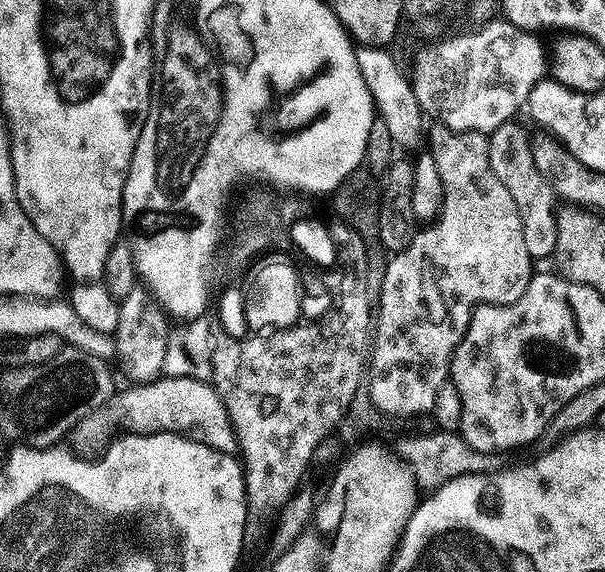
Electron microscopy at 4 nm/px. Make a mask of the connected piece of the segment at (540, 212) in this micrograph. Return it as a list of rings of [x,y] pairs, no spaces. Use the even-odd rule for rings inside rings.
[[[505,121],[491,131],[488,135],[488,159],[492,171],[496,171],[496,179],[500,179],[504,187],[508,187],[508,195],[512,195],[520,211],[524,247],[528,247],[528,255],[532,259],[549,258],[556,247],[558,235],[559,210],[554,209],[554,186],[551,178],[546,173],[542,174],[542,169],[534,158],[534,149],[530,146],[530,133],[520,121]]]

